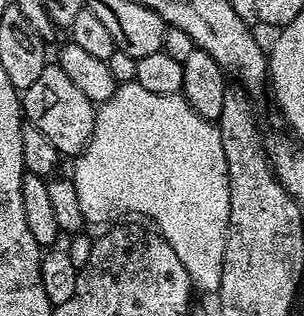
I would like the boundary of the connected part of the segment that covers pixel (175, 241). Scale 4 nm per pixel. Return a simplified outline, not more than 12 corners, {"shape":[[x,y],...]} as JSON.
{"shape":[[121,84],[70,178],[89,225],[149,216],[219,293],[226,150],[183,95]]}

